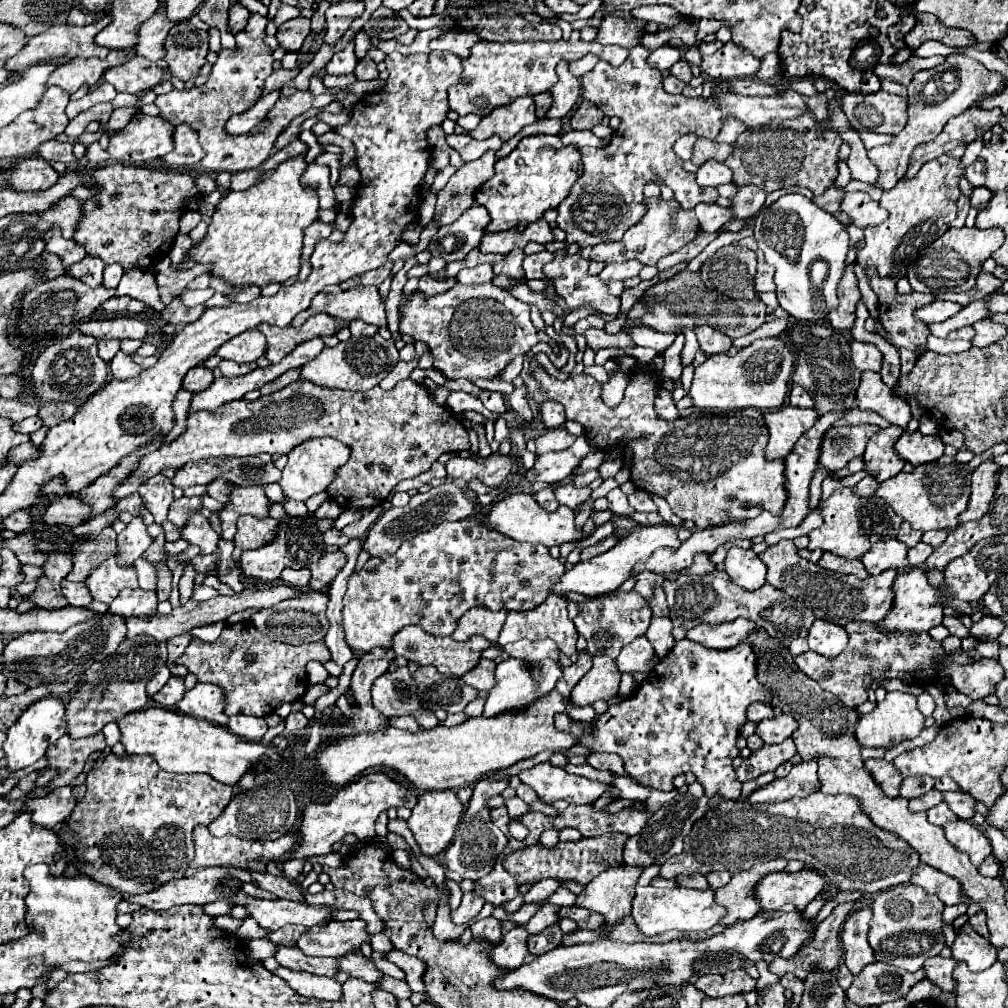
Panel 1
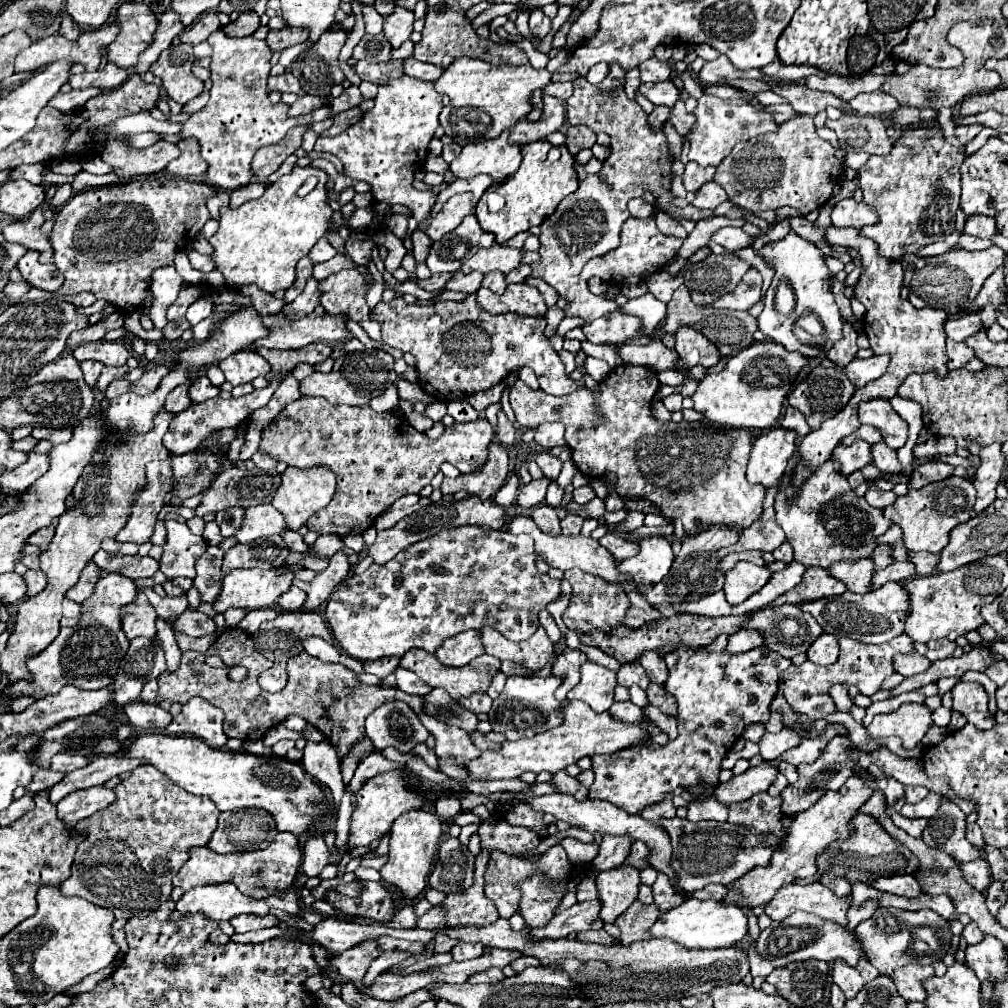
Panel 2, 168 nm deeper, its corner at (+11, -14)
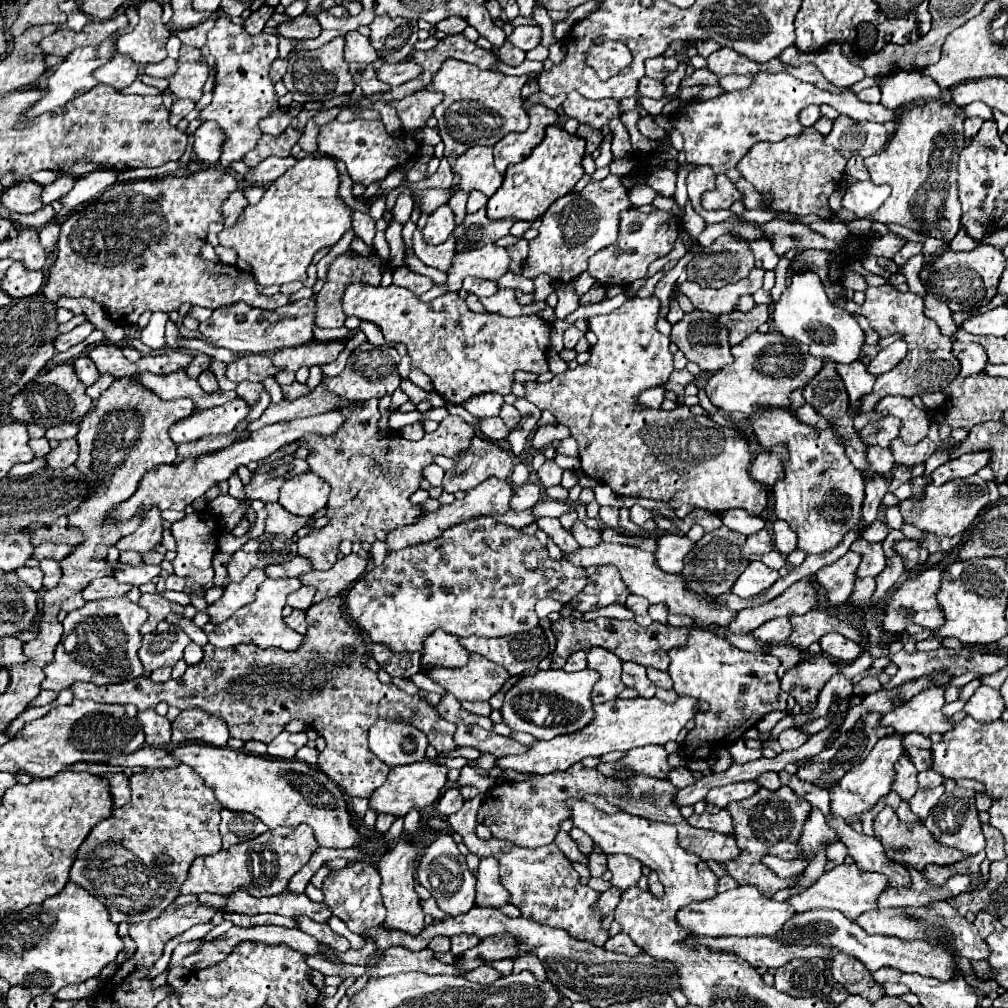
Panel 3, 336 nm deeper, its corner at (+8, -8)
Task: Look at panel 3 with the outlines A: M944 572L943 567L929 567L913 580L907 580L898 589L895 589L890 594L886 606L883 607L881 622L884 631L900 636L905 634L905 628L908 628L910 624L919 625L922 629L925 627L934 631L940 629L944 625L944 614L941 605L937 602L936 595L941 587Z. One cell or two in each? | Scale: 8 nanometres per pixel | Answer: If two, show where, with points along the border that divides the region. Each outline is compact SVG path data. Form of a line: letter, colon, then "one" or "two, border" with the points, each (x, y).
A: one

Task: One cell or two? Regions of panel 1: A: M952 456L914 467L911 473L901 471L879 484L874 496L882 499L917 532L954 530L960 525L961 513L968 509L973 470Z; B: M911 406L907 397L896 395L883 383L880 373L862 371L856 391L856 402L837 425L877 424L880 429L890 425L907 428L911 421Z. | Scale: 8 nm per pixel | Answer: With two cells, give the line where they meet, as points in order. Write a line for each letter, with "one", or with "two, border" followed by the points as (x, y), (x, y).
A: one
B: two, border (855, 405), (863, 410), (867, 409), (877, 412), (890, 424)

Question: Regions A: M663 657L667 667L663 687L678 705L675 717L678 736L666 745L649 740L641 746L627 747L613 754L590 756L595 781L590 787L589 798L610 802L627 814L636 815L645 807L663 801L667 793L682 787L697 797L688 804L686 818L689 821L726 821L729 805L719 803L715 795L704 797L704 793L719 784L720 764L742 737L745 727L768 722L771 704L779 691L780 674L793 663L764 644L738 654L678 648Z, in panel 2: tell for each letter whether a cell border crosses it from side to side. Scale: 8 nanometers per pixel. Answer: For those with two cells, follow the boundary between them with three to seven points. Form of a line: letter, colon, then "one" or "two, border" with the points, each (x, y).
A: one

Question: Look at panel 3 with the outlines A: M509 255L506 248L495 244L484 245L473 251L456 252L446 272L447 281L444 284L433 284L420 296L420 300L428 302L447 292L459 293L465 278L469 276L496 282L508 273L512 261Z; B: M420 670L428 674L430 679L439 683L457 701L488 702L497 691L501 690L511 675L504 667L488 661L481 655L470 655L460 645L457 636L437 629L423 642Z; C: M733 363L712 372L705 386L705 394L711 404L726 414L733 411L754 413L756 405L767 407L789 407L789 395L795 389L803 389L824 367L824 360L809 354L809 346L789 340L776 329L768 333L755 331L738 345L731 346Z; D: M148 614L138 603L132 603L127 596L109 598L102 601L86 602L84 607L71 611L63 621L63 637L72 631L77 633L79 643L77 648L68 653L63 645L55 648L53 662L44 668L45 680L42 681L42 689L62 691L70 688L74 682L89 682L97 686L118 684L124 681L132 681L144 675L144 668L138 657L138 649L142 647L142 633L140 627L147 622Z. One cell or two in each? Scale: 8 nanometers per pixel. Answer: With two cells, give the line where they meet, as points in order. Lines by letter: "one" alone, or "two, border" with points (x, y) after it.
A: one
B: two, border (470, 655), (462, 666), (452, 668), (435, 666), (428, 673)
C: one
D: one

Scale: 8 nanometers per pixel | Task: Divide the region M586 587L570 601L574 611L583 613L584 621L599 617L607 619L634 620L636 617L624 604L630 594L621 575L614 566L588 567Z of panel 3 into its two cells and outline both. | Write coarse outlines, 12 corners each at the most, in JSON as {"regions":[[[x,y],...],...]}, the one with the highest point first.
{"regions":[[[588,567],[586,587],[570,601],[585,613],[625,603],[617,568]],[[625,604],[583,613],[584,621],[599,617],[634,620],[636,617]]]}

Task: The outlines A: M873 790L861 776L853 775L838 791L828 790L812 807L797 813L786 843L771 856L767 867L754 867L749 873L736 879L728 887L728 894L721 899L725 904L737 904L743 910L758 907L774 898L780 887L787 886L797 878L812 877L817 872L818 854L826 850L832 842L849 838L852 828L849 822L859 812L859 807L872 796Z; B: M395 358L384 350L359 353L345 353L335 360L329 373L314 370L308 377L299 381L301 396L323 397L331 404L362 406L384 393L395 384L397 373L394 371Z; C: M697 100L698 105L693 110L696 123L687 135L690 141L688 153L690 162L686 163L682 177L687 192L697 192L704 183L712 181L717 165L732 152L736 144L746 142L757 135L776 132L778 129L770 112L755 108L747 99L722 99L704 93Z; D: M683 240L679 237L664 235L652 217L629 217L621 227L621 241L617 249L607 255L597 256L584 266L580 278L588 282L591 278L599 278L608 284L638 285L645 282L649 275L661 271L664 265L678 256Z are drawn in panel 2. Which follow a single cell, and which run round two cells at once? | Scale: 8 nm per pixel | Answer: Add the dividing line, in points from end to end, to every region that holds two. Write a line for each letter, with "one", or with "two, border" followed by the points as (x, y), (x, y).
A: one
B: one
C: two, border (690, 161), (693, 160), (701, 166), (716, 166)
D: one

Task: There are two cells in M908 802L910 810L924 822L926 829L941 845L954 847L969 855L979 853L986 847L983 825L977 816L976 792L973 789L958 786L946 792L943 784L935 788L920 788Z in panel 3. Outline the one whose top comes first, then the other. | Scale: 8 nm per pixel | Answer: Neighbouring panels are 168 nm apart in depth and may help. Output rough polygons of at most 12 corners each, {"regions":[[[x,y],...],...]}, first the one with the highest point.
{"regions":[[[943,784],[920,788],[908,801],[910,810],[924,822],[937,805]],[[943,792],[924,825],[941,845],[986,847],[976,792]]]}

